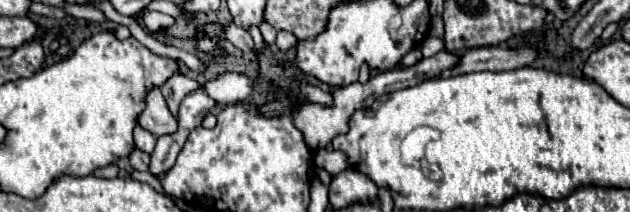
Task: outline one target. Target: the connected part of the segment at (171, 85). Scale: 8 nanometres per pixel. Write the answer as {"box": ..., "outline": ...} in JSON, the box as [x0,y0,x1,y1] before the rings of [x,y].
{"box":[160,74,200,116],"outline":[[[172,74],[160,86],[160,90],[164,94],[164,100],[166,100],[166,104],[168,104],[168,108],[172,110],[174,116],[176,116],[176,110],[178,110],[180,102],[184,100],[184,96],[188,96],[190,92],[194,92],[198,88],[200,88],[200,84],[196,80],[192,80],[192,78],[186,78],[184,74]]]}

